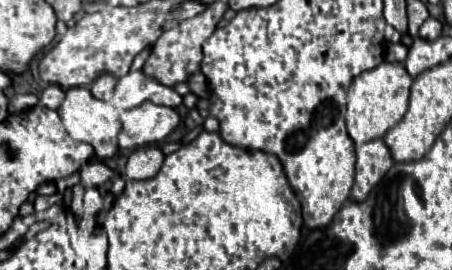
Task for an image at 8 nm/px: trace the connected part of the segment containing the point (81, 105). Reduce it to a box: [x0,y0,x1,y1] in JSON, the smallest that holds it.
[58,88,122,160]

